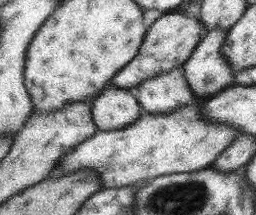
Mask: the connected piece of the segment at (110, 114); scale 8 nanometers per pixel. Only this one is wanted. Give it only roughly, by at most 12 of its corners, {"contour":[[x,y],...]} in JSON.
{"contour":[[106,86],[92,104],[98,131],[144,113],[134,91]]}

